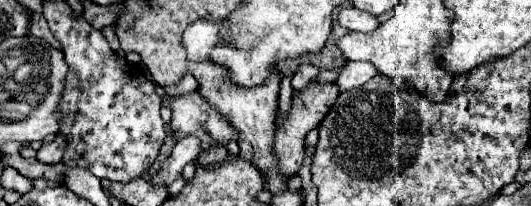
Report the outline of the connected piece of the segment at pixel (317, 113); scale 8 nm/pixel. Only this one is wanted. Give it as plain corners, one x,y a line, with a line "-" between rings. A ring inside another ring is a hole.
311,82
299,96
293,98
293,106
289,110
289,116
285,118
281,130
275,132
275,144
273,144
273,150
279,156
279,166
281,166
283,174
287,174
287,176
297,174
297,170
299,170
299,166
303,162
303,156
305,156
305,134
311,128
319,126
319,122
325,118
325,114
329,112
329,108
333,106
337,96
339,96
337,84

